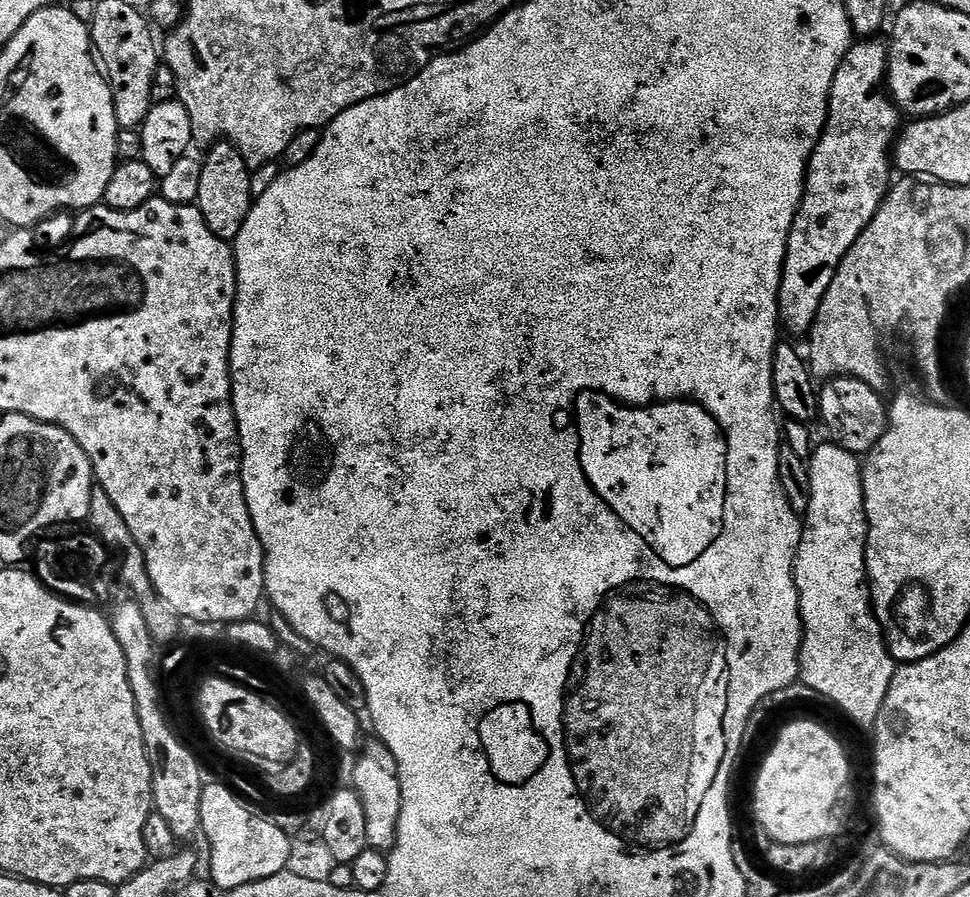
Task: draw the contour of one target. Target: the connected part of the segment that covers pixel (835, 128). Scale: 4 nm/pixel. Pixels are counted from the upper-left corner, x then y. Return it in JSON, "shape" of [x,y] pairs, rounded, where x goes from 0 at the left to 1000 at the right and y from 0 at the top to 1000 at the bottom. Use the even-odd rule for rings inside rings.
{"shape":[[[887,42],[875,54],[872,65],[868,65],[864,82],[860,82],[854,110],[854,135],[839,172],[833,177],[829,220],[819,243],[819,252],[814,256],[810,274],[804,315],[804,360],[811,373],[813,370],[816,375],[829,377],[837,369],[843,341],[847,341],[847,332],[852,323],[856,323],[856,314],[860,314],[860,305],[864,301],[866,289],[880,274],[880,270],[899,246],[901,239],[907,232],[907,226],[915,217],[918,208],[915,195],[922,192],[918,175],[922,169],[924,153],[930,143],[930,137],[928,138],[930,126],[912,101],[914,78],[915,56],[912,46],[910,43],[907,46],[907,42]]]}

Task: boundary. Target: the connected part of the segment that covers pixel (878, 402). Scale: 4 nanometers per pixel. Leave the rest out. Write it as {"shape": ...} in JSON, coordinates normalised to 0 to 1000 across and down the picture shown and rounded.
{"shape":[[[860,419],[848,425],[845,438],[845,463],[854,476],[857,494],[876,502],[885,509],[899,503],[915,477],[916,452],[908,438],[879,419]]]}

